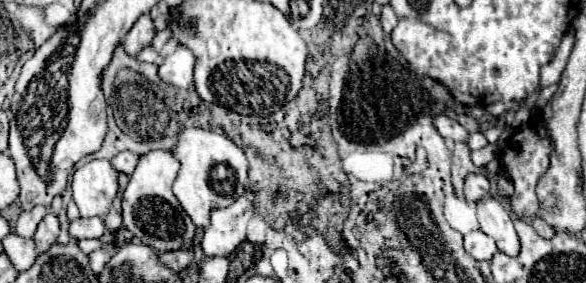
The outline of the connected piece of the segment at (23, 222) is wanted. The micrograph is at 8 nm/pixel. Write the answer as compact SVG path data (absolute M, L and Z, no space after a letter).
M34 207L30 211L22 211L18 217L18 223L16 223L16 233L20 237L34 237L36 227L46 213L48 213L46 207Z

